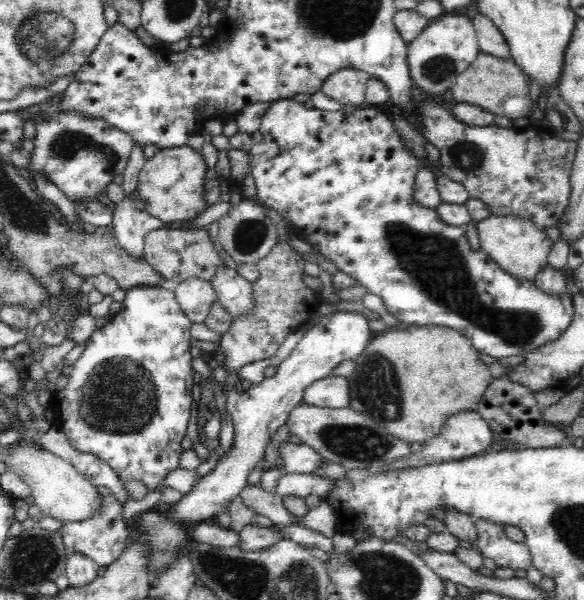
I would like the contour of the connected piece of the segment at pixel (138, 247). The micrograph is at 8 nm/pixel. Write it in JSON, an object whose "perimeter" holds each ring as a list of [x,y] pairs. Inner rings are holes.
{"perimeter":[[[130,199],[113,205],[111,226],[116,244],[136,260],[146,259],[146,235],[150,231],[161,230],[164,225],[164,222],[152,218],[145,210],[138,211]]]}

